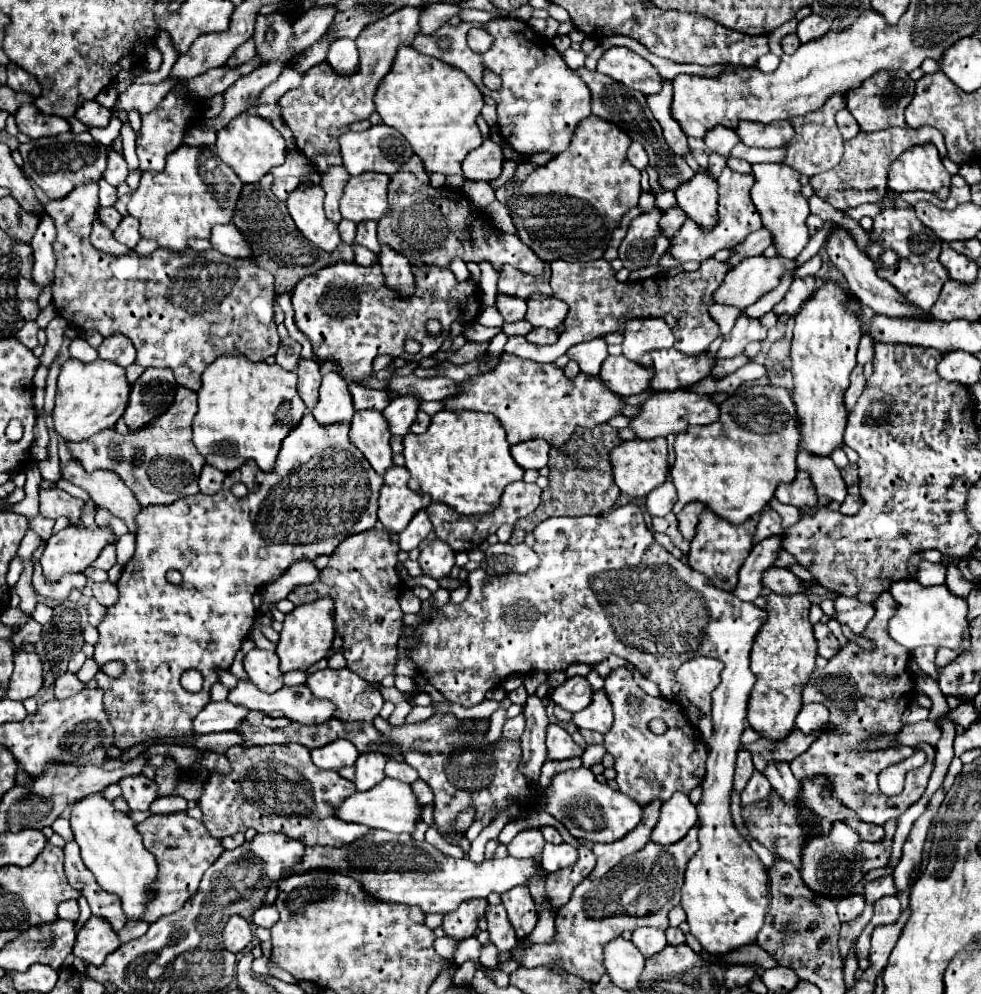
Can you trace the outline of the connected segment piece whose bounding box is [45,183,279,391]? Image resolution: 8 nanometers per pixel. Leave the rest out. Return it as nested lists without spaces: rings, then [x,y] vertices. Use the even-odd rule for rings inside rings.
[[[89,185],[89,187],[77,187],[77,191],[73,191],[73,195],[67,195],[65,199],[61,201],[49,201],[45,205],[45,213],[53,219],[55,223],[55,229],[57,229],[57,237],[55,237],[55,243],[53,243],[53,249],[55,249],[55,259],[57,259],[57,269],[55,269],[55,285],[53,285],[53,305],[57,307],[59,315],[65,317],[69,321],[71,327],[79,329],[79,331],[87,331],[87,329],[95,329],[99,331],[103,337],[109,337],[113,335],[113,331],[119,331],[123,335],[127,335],[135,349],[137,349],[137,363],[143,365],[143,367],[167,367],[173,371],[175,375],[175,381],[179,387],[185,387],[185,389],[191,389],[191,391],[197,391],[199,389],[199,383],[201,383],[201,375],[203,371],[221,355],[229,353],[241,353],[245,355],[247,359],[251,361],[265,361],[267,357],[275,355],[277,349],[279,349],[279,335],[277,335],[277,325],[273,321],[273,305],[275,305],[275,289],[273,289],[273,275],[261,267],[257,267],[253,263],[253,259],[233,259],[233,257],[225,257],[221,255],[219,251],[215,249],[207,249],[203,253],[197,253],[193,249],[187,249],[187,251],[181,251],[181,253],[173,253],[173,251],[165,251],[163,247],[157,249],[155,253],[151,255],[141,255],[137,251],[129,251],[127,255],[109,255],[109,253],[103,253],[103,251],[97,251],[89,237],[91,237],[91,223],[93,223],[93,215],[95,215],[95,209],[99,205],[99,197],[97,197],[97,185]]]

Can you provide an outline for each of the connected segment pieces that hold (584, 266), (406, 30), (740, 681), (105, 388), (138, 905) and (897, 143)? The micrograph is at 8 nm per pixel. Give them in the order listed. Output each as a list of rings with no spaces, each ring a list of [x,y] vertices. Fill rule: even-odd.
[[[605,259],[589,263],[551,263],[551,287],[553,295],[569,305],[569,315],[565,319],[565,333],[559,335],[559,341],[545,347],[533,347],[525,337],[509,337],[503,353],[511,353],[523,359],[537,363],[549,363],[561,357],[569,347],[597,339],[603,333],[623,331],[625,321],[637,317],[661,317],[669,323],[675,335],[675,349],[685,355],[699,355],[709,349],[709,345],[719,337],[719,325],[707,313],[707,307],[713,303],[713,291],[721,285],[729,269],[725,263],[707,259],[701,263],[701,269],[695,273],[681,273],[675,277],[651,277],[635,283],[619,283],[615,279],[613,267]]]
[[[405,7],[401,11],[391,13],[385,19],[379,19],[377,23],[371,23],[361,31],[357,37],[357,47],[359,47],[359,71],[343,77],[337,75],[329,63],[319,63],[311,67],[303,79],[301,85],[295,89],[289,89],[281,99],[281,117],[287,123],[287,127],[295,135],[295,143],[299,151],[311,159],[313,167],[323,175],[329,167],[341,165],[341,155],[339,155],[339,135],[349,131],[349,125],[361,119],[369,119],[369,115],[375,111],[373,95],[377,91],[377,85],[389,71],[393,63],[393,55],[397,53],[397,47],[401,45],[411,45],[415,35],[419,33],[419,13],[421,9],[415,7]]]
[[[637,505],[611,509],[595,517],[551,517],[539,523],[533,531],[533,551],[539,555],[539,565],[527,573],[511,573],[509,577],[491,577],[485,569],[469,573],[469,597],[459,605],[443,605],[433,609],[423,623],[403,627],[401,637],[413,637],[415,645],[405,651],[419,673],[451,703],[463,707],[479,705],[485,693],[509,675],[527,675],[531,671],[555,673],[567,671],[573,663],[597,663],[605,657],[619,655],[631,661],[637,671],[651,679],[671,699],[673,671],[691,657],[715,657],[723,661],[721,683],[712,693],[713,735],[707,741],[707,775],[701,783],[703,797],[697,803],[699,811],[699,851],[691,857],[685,883],[681,887],[681,907],[695,939],[711,955],[723,955],[757,939],[769,909],[769,873],[759,861],[749,841],[737,831],[731,817],[731,791],[741,733],[747,727],[747,699],[755,685],[755,675],[749,669],[749,653],[759,627],[765,623],[765,609],[737,599],[733,593],[709,585],[703,573],[693,571],[687,563],[675,559],[669,551],[655,543],[645,527],[643,511]],[[651,615],[667,615],[665,621],[651,629]]]
[[[77,359],[65,361],[57,377],[57,399],[53,409],[55,431],[65,441],[77,443],[103,429],[113,429],[129,403],[129,393],[131,385],[123,367],[101,359],[95,359],[93,363],[83,363]]]
[[[103,793],[87,795],[79,799],[71,809],[71,829],[75,833],[75,841],[81,847],[81,857],[87,869],[95,875],[97,883],[121,897],[123,911],[129,919],[141,919],[141,911],[145,911],[145,903],[149,903],[151,895],[147,887],[153,883],[157,875],[157,863],[149,851],[143,847],[143,839],[135,829],[135,823],[127,813],[113,809],[113,803],[103,797]]]
[[[891,127],[875,133],[865,133],[861,131],[857,137],[845,141],[845,153],[841,157],[841,163],[827,173],[815,175],[811,179],[811,187],[817,197],[827,199],[835,209],[845,209],[845,207],[855,207],[861,203],[875,203],[887,193],[887,171],[889,165],[909,147],[915,145],[919,139],[919,129],[901,129],[901,127]]]

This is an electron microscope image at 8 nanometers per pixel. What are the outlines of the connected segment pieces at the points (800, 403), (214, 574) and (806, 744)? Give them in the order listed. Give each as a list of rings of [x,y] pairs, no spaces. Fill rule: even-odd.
[[[825,283],[807,303],[803,303],[795,319],[791,341],[791,371],[795,381],[793,401],[801,423],[803,447],[811,455],[831,457],[831,453],[843,445],[849,415],[843,395],[849,387],[849,375],[857,365],[855,355],[863,335],[861,321],[845,309],[847,301],[851,301],[851,297],[845,295],[837,283]]]
[[[305,413],[305,419],[301,419],[301,423],[297,425],[297,429],[293,429],[287,437],[285,443],[281,445],[275,469],[271,473],[265,473],[257,467],[257,463],[249,461],[241,467],[241,471],[235,471],[233,475],[225,477],[223,489],[217,495],[189,495],[185,499],[177,499],[177,503],[171,503],[169,507],[143,507],[141,513],[137,515],[137,549],[135,555],[127,561],[127,565],[123,567],[121,579],[117,583],[119,589],[119,599],[115,605],[111,605],[103,617],[103,621],[97,625],[99,631],[99,641],[95,643],[95,663],[99,667],[103,667],[109,661],[121,661],[125,665],[123,675],[119,677],[109,677],[103,671],[97,673],[97,689],[101,689],[105,693],[105,711],[109,715],[109,723],[115,729],[115,737],[113,737],[113,745],[119,747],[121,751],[127,751],[129,747],[149,739],[149,737],[185,737],[185,735],[193,735],[193,719],[197,717],[197,713],[201,711],[201,707],[205,703],[209,703],[209,691],[211,687],[219,681],[219,675],[215,673],[215,669],[223,669],[229,671],[235,653],[241,649],[241,643],[249,637],[251,627],[257,619],[255,615],[255,605],[251,601],[251,597],[257,593],[257,589],[267,587],[269,583],[277,581],[295,561],[299,559],[315,559],[319,555],[331,555],[333,549],[347,537],[357,535],[361,531],[367,531],[371,527],[375,527],[377,523],[377,499],[379,499],[379,489],[383,485],[383,477],[377,475],[373,471],[373,467],[369,465],[369,461],[363,457],[363,453],[351,443],[349,439],[349,423],[333,423],[329,427],[319,425],[311,413]],[[241,479],[241,483],[249,489],[249,493],[243,499],[237,499],[231,493],[231,485],[237,483]],[[177,569],[183,575],[183,581],[179,585],[173,585],[167,581],[167,571]],[[187,669],[197,669],[203,675],[203,689],[199,693],[189,693],[179,685],[179,677],[183,671]]]
[[[793,727],[791,735],[787,735],[781,741],[771,741],[767,737],[759,737],[755,743],[747,745],[745,749],[751,753],[755,767],[759,771],[763,771],[769,761],[793,761],[795,757],[805,753],[811,747],[811,743],[819,737],[819,733],[821,731],[805,735],[797,727]]]

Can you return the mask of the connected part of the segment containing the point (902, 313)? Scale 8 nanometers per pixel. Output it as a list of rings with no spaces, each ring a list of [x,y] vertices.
[[[833,229],[831,237],[825,243],[827,253],[833,261],[833,265],[843,273],[851,293],[867,307],[871,307],[875,313],[883,313],[883,315],[893,315],[893,317],[927,317],[923,311],[917,311],[917,307],[907,307],[907,303],[901,299],[901,295],[897,295],[897,291],[893,291],[893,287],[889,287],[889,283],[885,283],[883,279],[877,277],[875,273],[875,263],[857,249],[857,243],[853,241],[853,237],[843,231],[843,229]]]

